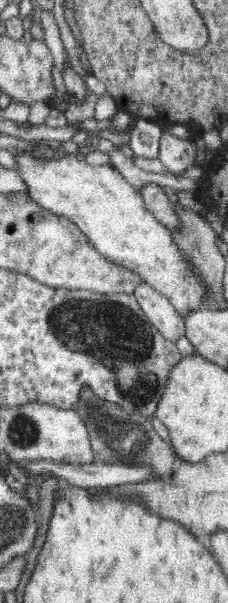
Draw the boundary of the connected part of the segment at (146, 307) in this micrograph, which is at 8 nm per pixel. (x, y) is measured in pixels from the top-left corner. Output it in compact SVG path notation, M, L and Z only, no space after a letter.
M142 282L132 291L139 305L139 313L149 325L174 343L185 336L185 321L165 295L148 282Z

